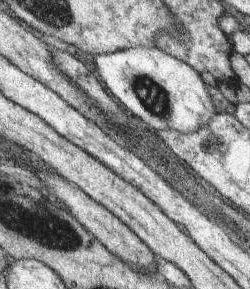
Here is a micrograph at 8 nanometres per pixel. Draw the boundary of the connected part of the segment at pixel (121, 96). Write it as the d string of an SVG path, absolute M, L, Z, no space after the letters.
M135 47L95 55L93 62L109 92L122 102L135 119L145 122L147 130L151 132L171 129L180 133L192 133L201 127L207 127L217 115L206 82L201 80L196 69L159 48Z

